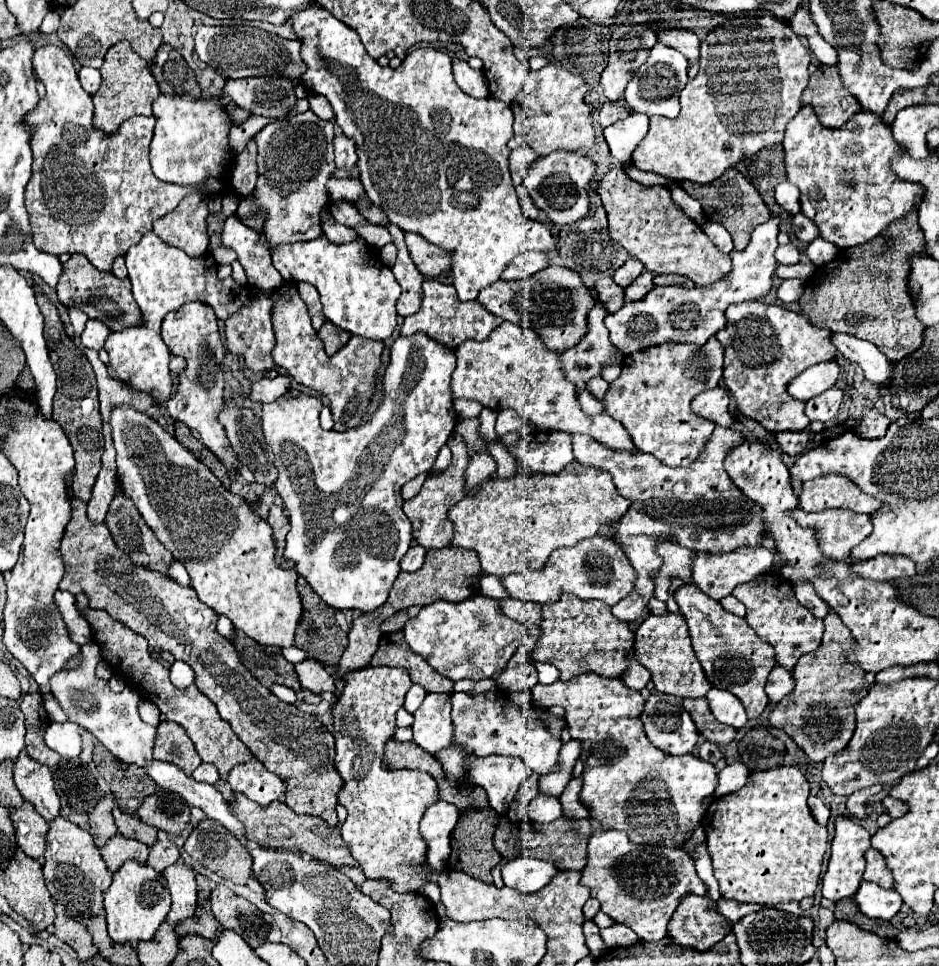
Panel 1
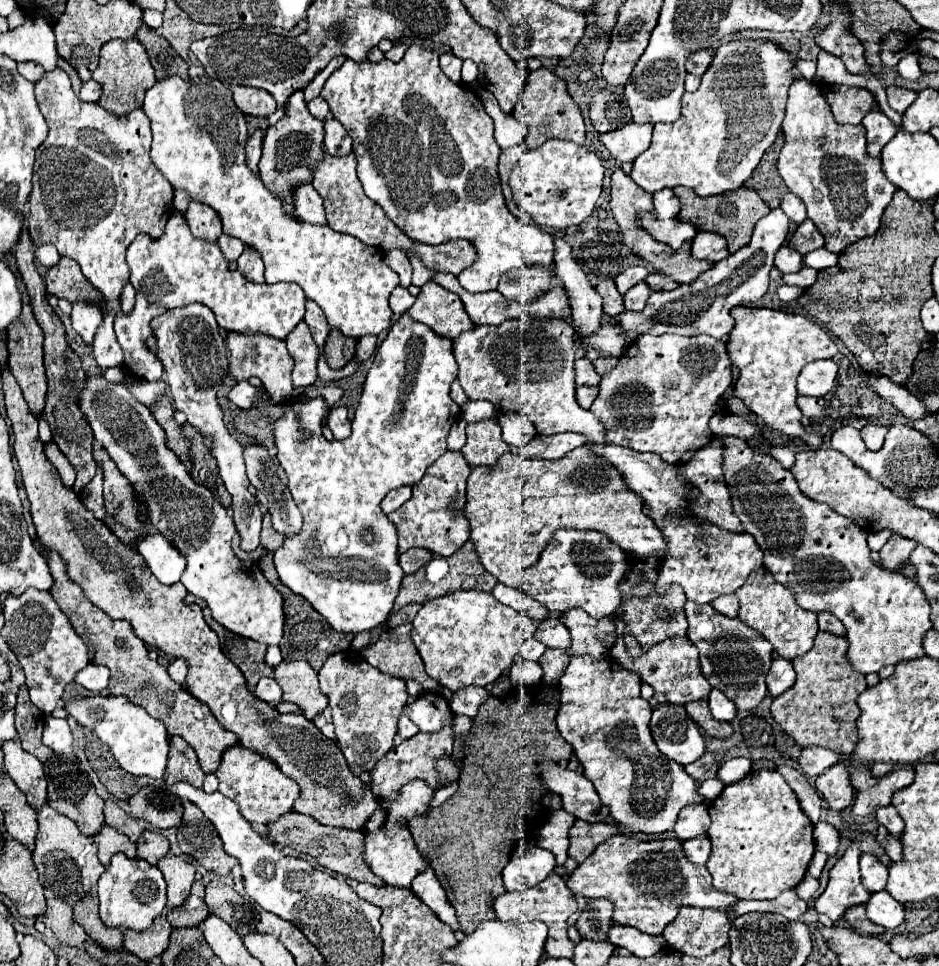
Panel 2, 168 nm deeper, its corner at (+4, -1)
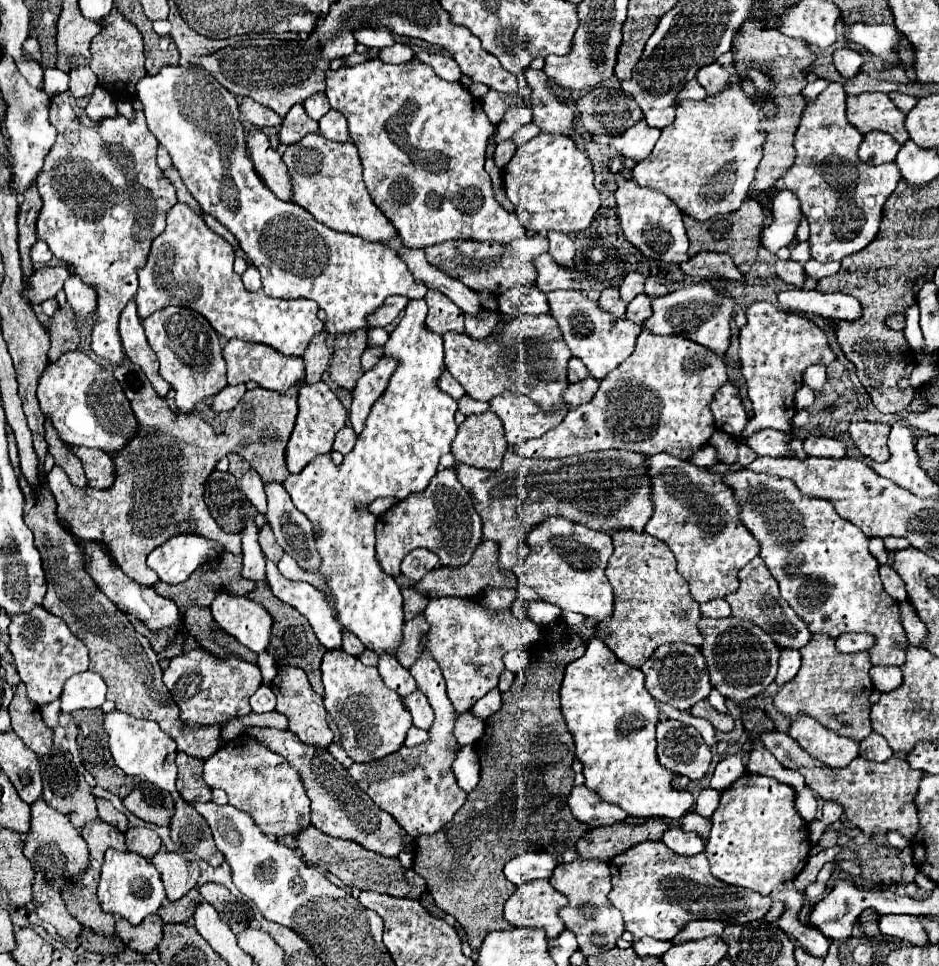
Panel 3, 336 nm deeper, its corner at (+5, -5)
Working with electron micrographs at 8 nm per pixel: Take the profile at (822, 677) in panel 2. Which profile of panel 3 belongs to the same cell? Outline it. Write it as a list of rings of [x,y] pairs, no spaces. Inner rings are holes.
[[[813,634],[811,642],[801,650],[801,658],[803,664],[797,676],[777,692],[777,696],[773,698],[773,706],[789,720],[795,720],[799,714],[813,716],[815,720],[819,720],[819,724],[823,724],[831,732],[837,732],[839,736],[857,742],[865,740],[871,734],[869,694],[873,690],[873,684],[869,678],[869,654],[837,652],[833,638],[825,634]]]

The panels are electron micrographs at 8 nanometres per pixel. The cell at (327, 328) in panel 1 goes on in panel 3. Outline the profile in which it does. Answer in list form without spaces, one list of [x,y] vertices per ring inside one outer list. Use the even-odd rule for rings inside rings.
[[[367,332],[353,334],[337,334],[333,346],[333,358],[329,366],[329,376],[341,388],[353,390],[355,382],[363,376],[361,370],[361,354],[367,348]]]

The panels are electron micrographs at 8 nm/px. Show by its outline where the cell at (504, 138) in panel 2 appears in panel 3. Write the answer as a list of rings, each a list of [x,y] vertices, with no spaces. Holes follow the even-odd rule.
[[[533,124],[521,126],[521,128],[517,130],[517,134],[513,136],[515,146],[521,146],[525,140],[531,140],[531,138],[533,138],[533,136],[537,136],[537,134],[539,134],[539,128],[537,128],[537,126],[533,126]]]

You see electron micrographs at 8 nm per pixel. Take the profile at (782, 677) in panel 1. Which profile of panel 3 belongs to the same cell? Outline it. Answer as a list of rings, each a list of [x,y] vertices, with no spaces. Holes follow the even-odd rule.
[[[781,650],[781,658],[779,658],[779,672],[775,678],[775,684],[781,688],[783,684],[787,684],[789,680],[793,680],[799,672],[801,666],[801,654],[795,650]]]

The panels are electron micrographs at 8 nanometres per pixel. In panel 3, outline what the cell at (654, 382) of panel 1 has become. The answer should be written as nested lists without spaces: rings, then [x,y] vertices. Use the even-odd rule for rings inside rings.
[[[643,330],[637,338],[633,354],[601,380],[601,386],[591,402],[579,408],[571,408],[557,428],[549,430],[541,438],[533,438],[517,446],[517,452],[525,458],[565,458],[593,450],[617,448],[639,454],[667,452],[671,456],[677,456],[679,460],[691,460],[691,456],[703,444],[707,444],[709,436],[715,432],[709,404],[717,388],[721,388],[721,384],[729,380],[727,374],[727,354],[717,354],[681,336],[653,336],[651,332]]]

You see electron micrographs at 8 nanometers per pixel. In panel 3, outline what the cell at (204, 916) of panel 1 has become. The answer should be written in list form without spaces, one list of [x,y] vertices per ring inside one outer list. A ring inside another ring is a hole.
[[[193,888],[191,892],[187,892],[181,900],[177,902],[167,902],[159,908],[159,916],[165,924],[175,924],[175,922],[187,922],[189,918],[193,918],[197,904],[201,902],[201,894],[197,888]]]

